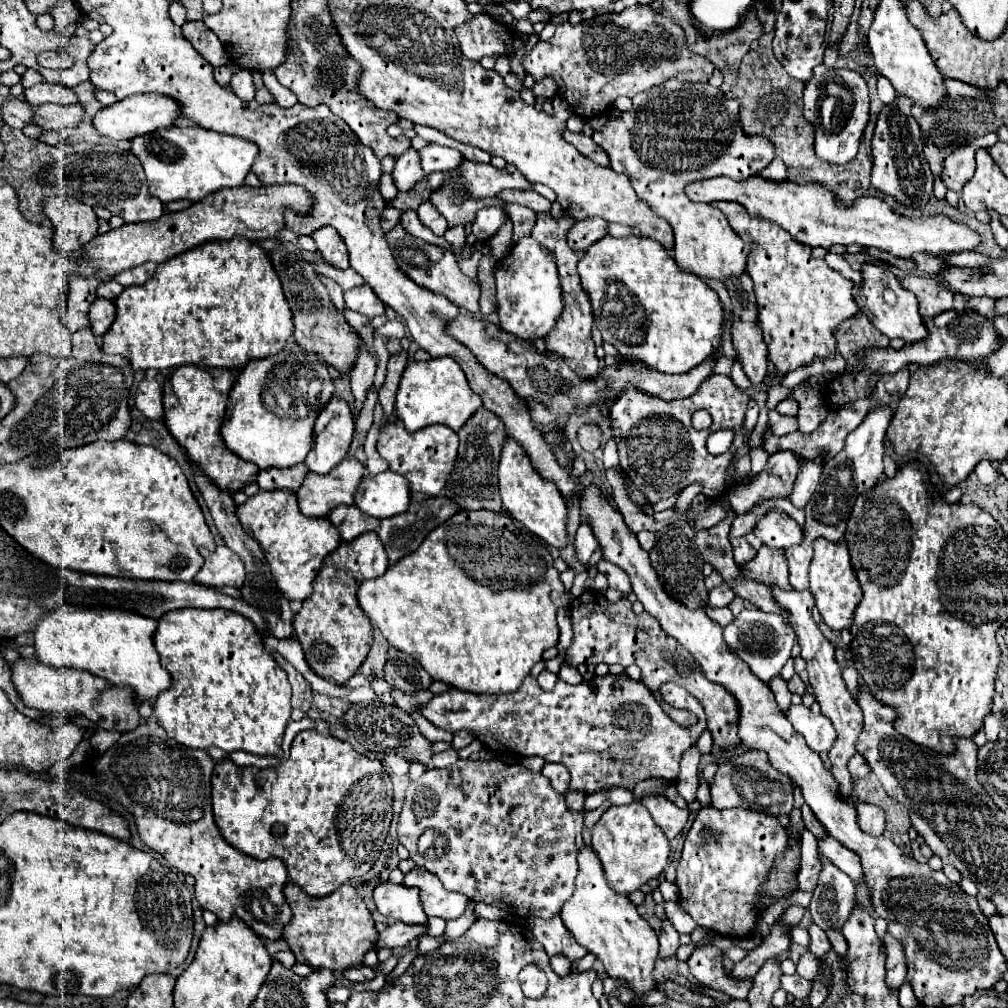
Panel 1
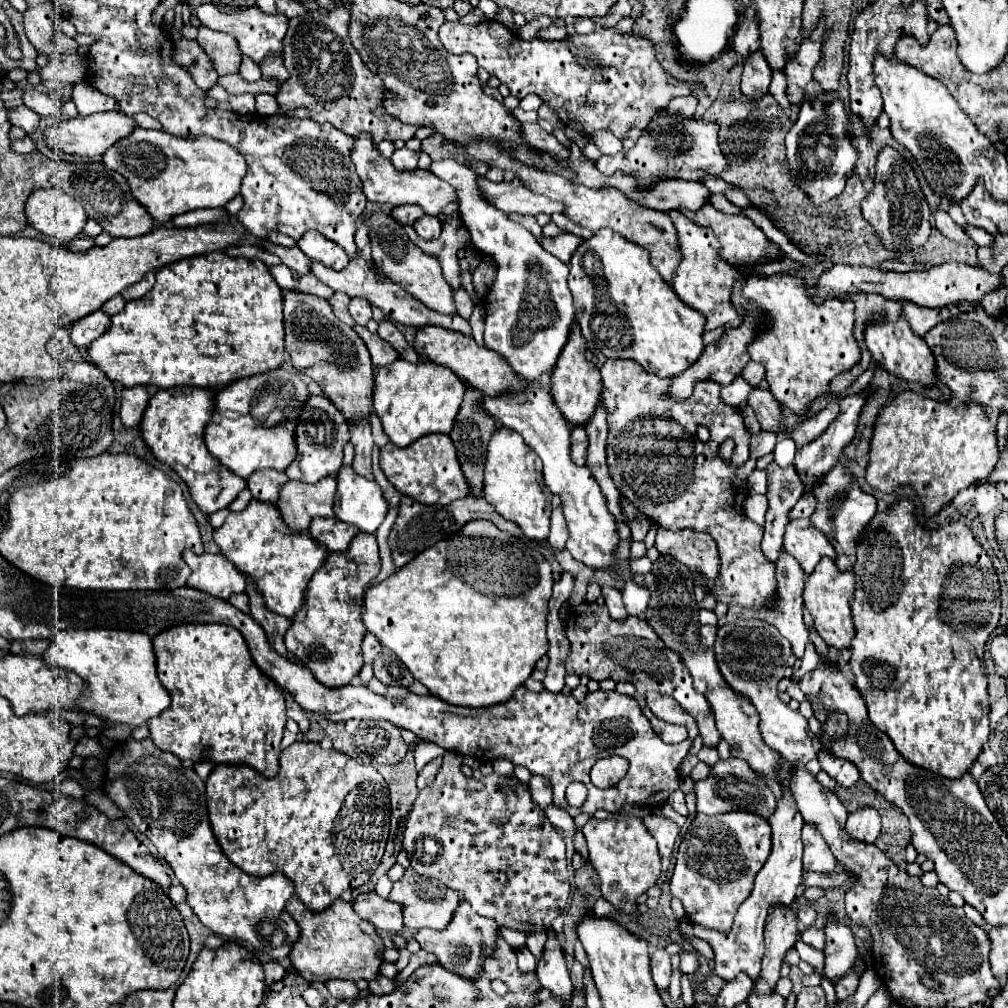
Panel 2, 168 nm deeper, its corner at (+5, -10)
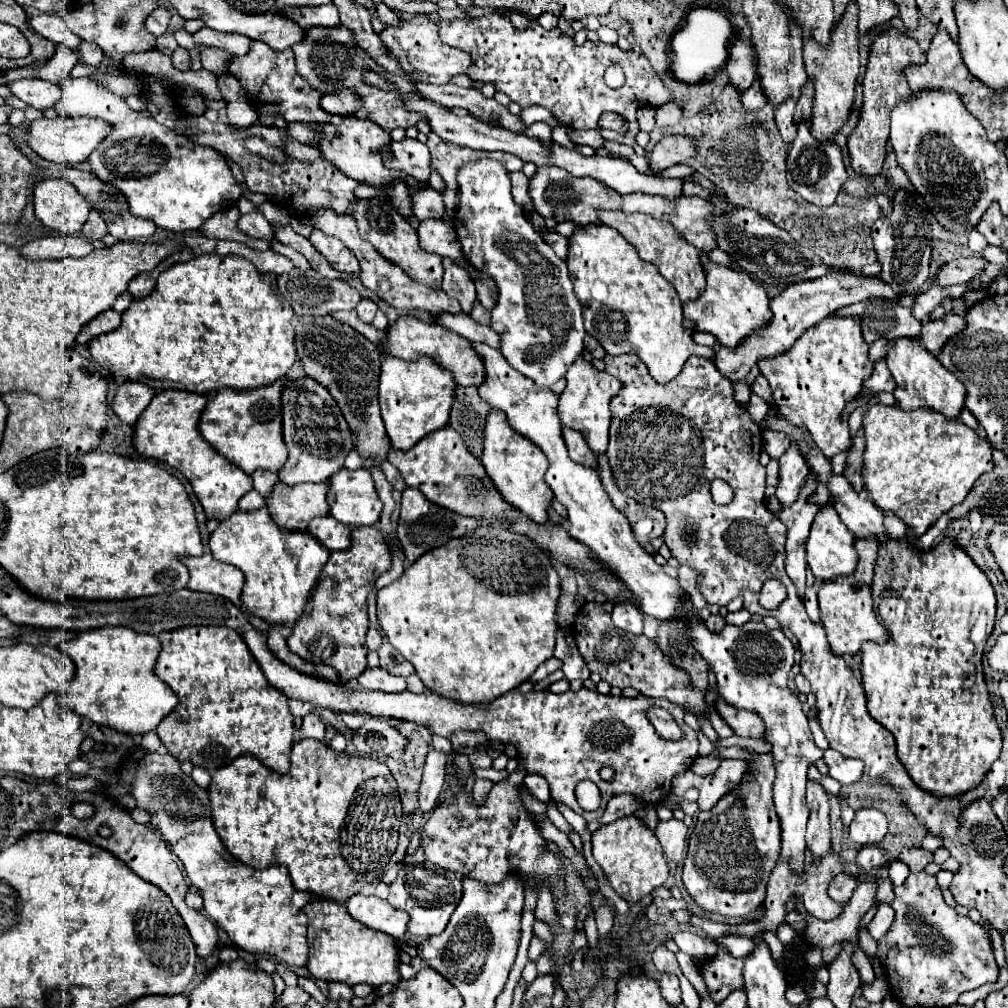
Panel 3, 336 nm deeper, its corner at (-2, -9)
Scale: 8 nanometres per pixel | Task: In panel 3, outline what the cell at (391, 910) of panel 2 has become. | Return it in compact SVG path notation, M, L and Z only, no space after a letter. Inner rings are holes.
M355 895L347 901L347 909L363 925L383 931L395 939L401 939L407 931L409 915L405 911L399 911L393 905L389 905L389 901L379 899L375 895L369 895L369 897Z

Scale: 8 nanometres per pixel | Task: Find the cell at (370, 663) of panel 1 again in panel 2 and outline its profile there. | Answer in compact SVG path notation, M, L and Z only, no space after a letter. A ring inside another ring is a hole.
M368 632L368 634L364 636L362 650L364 650L364 660L370 664L370 662L376 658L376 654L380 652L380 642L378 642L378 640Z

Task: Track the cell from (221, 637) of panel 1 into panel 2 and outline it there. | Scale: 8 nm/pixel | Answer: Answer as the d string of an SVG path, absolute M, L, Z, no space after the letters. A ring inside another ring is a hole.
M180 624L164 630L152 642L158 678L172 698L170 708L148 722L152 742L180 760L244 764L268 778L276 776L282 732L288 719L284 694L262 674L262 670L258 670L258 666L254 666L242 634L226 624Z

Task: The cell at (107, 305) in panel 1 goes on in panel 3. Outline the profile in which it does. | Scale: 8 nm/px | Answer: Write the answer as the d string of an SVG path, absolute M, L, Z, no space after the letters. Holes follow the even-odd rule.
M109 309L109 311L105 311L105 313L97 315L93 321L89 321L89 325L85 325L85 327L81 329L81 333L77 335L77 343L79 343L79 345L87 345L93 337L117 329L119 323L121 323L121 315L119 315L117 311L113 311L113 309Z

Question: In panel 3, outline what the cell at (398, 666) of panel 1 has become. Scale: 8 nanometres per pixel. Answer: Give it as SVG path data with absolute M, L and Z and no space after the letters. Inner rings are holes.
M383 641L377 653L381 659L381 669L385 669L387 673L401 677L409 677L411 673L415 673L413 665L409 665L409 661L405 661L405 657L401 657L401 653L397 653L393 645L389 645L389 641Z

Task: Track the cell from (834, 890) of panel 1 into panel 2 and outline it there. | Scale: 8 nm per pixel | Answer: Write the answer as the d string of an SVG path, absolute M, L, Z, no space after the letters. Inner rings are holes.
M828 920L824 932L826 932L826 948L824 948L826 960L822 972L832 984L836 984L854 966L858 958L858 948L850 926Z

